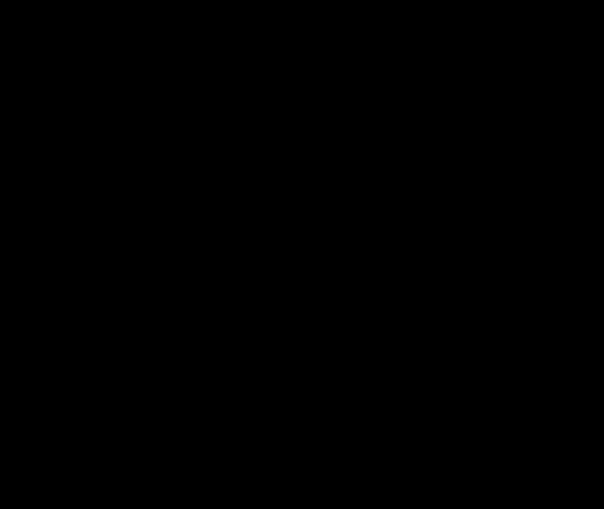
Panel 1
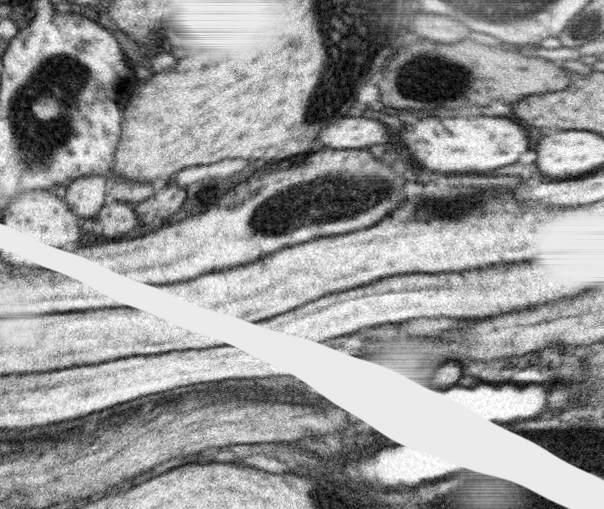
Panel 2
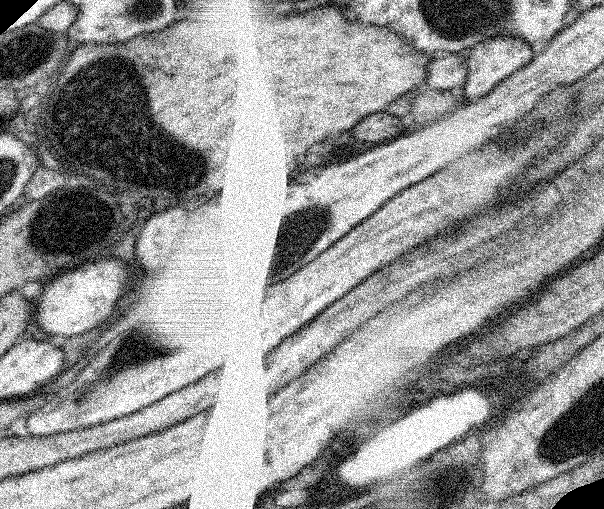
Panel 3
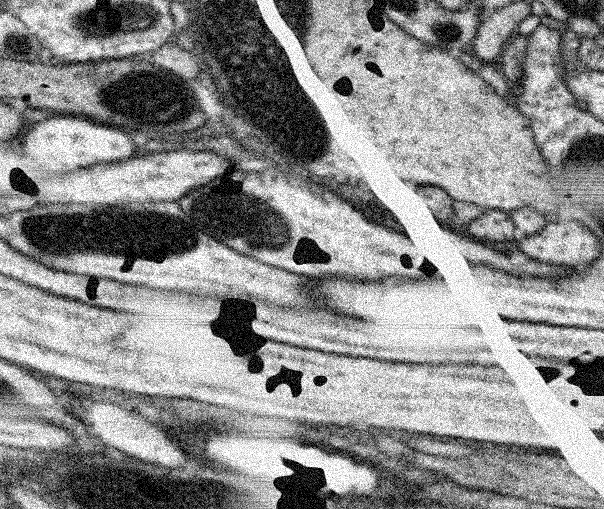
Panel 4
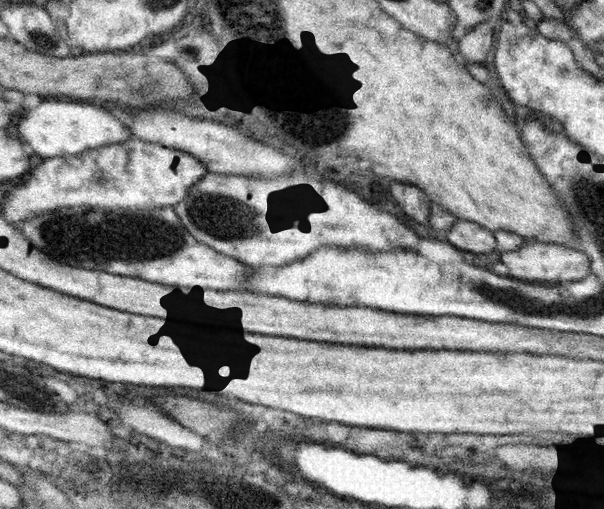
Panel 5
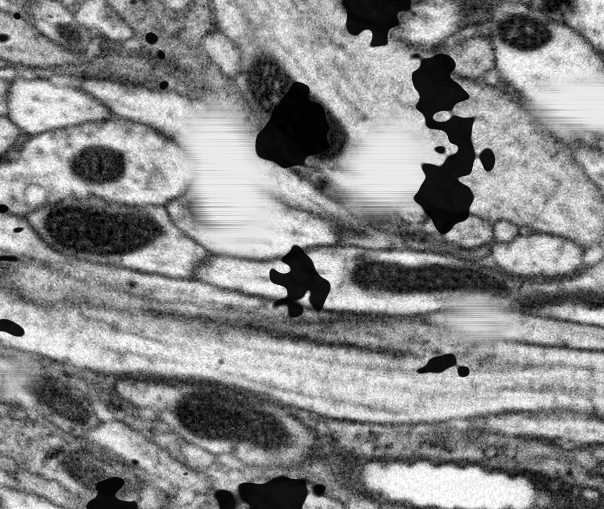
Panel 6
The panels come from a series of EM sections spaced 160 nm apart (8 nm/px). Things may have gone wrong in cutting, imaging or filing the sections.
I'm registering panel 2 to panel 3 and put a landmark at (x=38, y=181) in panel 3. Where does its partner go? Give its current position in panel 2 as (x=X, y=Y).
(x=432, y=24)

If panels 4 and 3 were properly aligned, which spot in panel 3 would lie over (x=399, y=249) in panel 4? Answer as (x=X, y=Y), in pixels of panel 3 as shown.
(x=381, y=159)

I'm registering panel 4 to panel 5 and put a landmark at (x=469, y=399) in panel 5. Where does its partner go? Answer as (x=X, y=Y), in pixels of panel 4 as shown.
(x=457, y=405)

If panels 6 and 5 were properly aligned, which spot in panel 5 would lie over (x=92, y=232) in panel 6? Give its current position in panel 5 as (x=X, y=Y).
(x=96, y=247)

